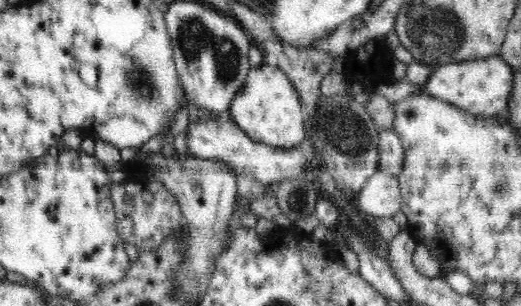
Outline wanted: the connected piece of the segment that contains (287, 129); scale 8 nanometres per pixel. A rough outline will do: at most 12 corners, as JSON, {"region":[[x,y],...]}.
{"region":[[251,67],[227,115],[252,140],[296,148],[299,97],[279,67]]}

